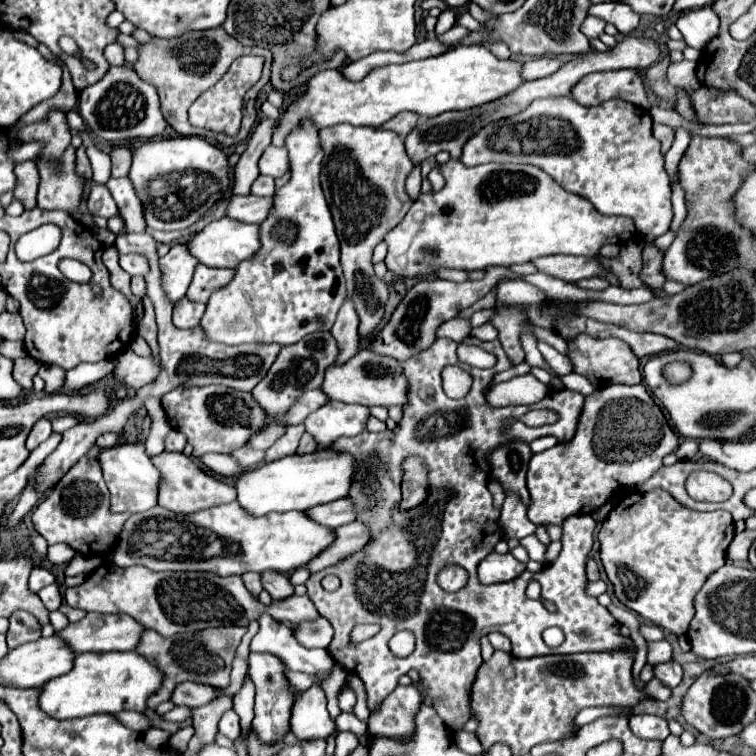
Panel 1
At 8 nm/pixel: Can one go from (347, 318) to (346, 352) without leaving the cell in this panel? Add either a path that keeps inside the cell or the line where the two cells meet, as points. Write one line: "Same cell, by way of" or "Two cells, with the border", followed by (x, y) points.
Same cell, by way of (350, 335)

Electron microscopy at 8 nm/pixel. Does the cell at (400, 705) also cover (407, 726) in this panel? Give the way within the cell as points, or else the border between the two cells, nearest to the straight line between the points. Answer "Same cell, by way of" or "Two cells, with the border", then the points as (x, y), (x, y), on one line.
Same cell, by way of (402, 716)

